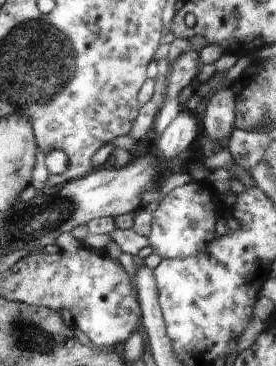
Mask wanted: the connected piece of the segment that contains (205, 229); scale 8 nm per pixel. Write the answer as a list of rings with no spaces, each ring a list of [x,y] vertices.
[[[188,182],[183,186],[173,188],[161,200],[157,210],[153,213],[153,224],[150,230],[150,245],[153,253],[163,259],[195,258],[207,252],[211,238],[215,236],[215,202],[211,190],[203,183]]]

